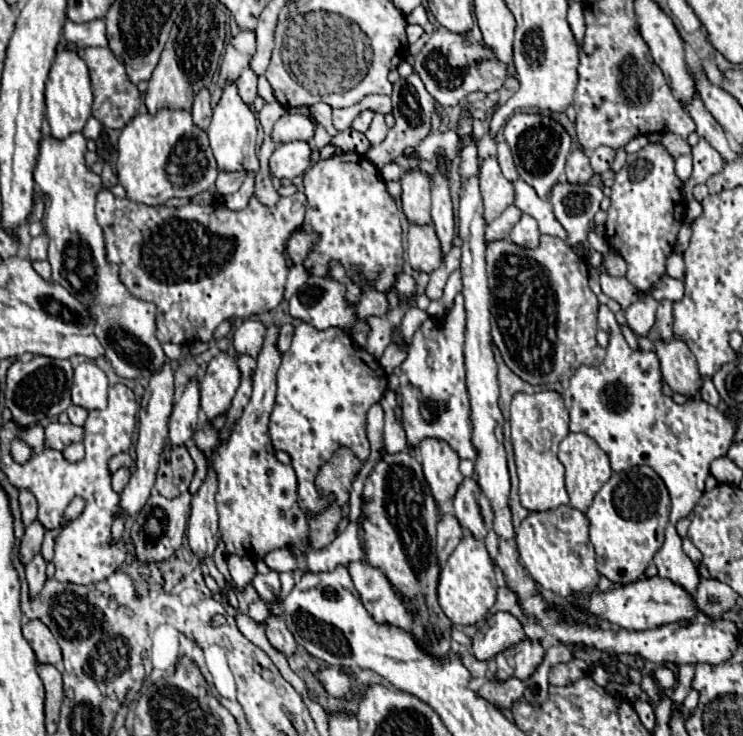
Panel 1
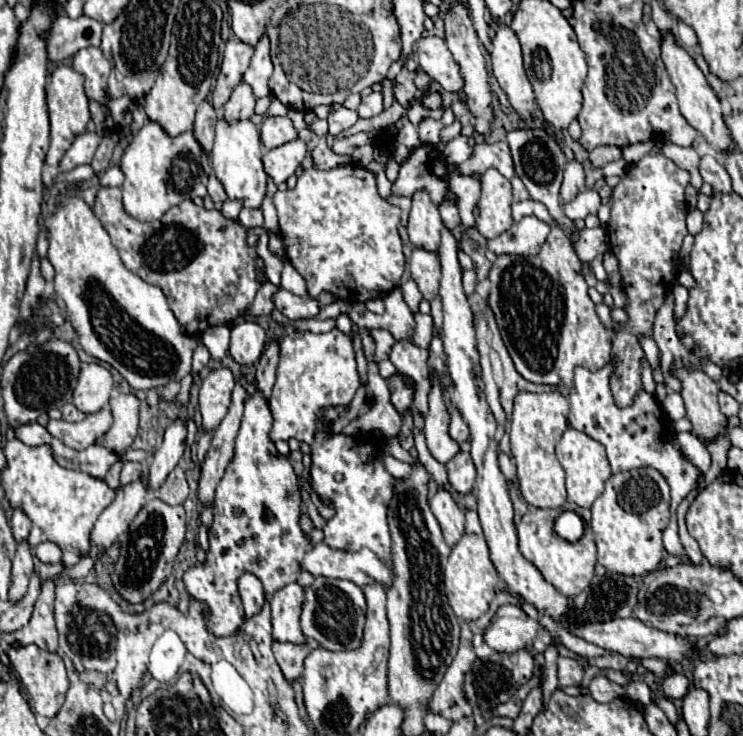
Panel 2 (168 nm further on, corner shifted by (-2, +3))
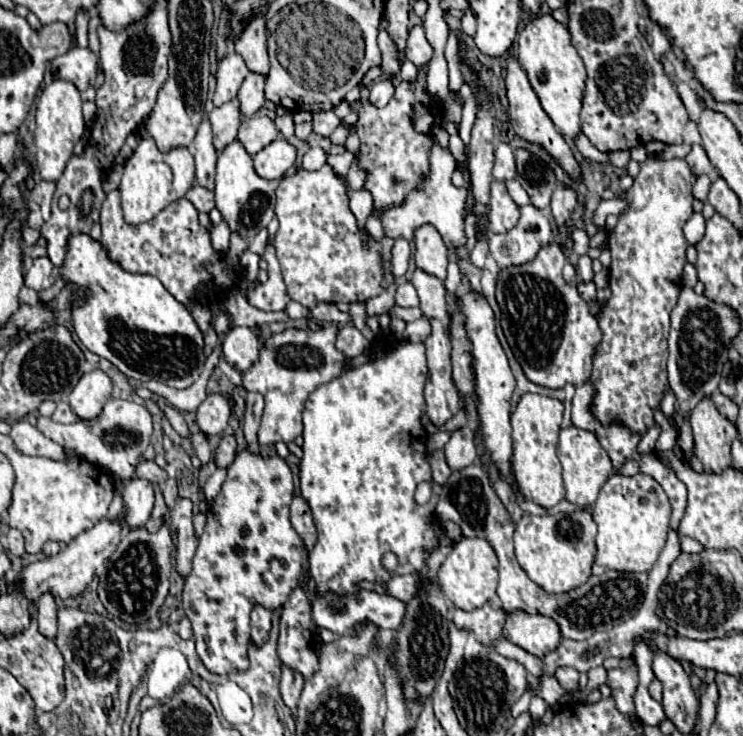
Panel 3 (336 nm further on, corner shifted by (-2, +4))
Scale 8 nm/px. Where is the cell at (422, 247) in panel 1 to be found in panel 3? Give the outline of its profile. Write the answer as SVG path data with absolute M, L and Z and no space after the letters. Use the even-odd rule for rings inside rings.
M416 269L414 275L412 275L412 285L418 291L420 309L424 311L424 315L444 321L448 317L444 281L426 273L426 271L422 271L422 269Z

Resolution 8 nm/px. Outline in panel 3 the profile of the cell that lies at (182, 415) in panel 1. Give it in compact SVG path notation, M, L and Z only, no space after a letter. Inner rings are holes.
M126 481L122 487L122 497L124 497L124 521L130 527L140 527L150 519L152 507L154 507L154 483L146 481Z

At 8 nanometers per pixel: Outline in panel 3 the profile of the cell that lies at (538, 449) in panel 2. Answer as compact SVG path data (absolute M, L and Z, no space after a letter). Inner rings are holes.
M526 393L516 405L516 411L512 413L512 467L516 473L518 487L522 495L544 509L554 507L564 499L564 485L562 485L562 465L556 457L556 443L562 423L562 411L564 405L558 399L544 397L544 395L532 395Z

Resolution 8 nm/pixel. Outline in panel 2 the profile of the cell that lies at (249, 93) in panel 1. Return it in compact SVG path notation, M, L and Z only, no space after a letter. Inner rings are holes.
M240 82L236 86L236 90L232 92L230 100L222 106L222 118L228 124L234 124L234 120L248 120L254 114L254 96L252 96L252 88L244 82Z

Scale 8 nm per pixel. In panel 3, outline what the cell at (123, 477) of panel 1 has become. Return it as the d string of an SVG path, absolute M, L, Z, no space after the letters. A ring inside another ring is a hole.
M140 461L136 465L134 477L136 479L148 479L152 483L162 483L164 481L164 469L160 469L154 461Z

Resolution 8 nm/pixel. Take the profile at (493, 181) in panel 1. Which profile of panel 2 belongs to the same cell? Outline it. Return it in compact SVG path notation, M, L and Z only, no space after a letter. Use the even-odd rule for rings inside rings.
M490 168L482 176L482 196L480 196L480 220L476 222L484 238L494 238L506 232L514 220L510 214L512 206L512 186L498 170Z

